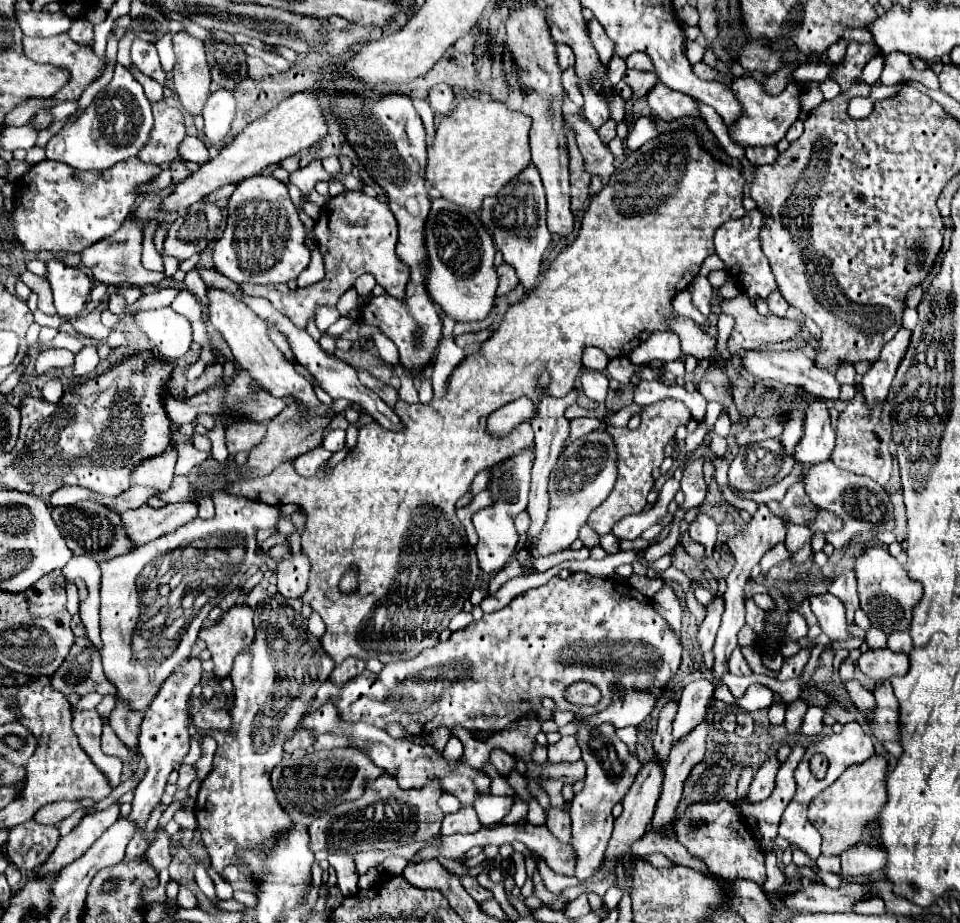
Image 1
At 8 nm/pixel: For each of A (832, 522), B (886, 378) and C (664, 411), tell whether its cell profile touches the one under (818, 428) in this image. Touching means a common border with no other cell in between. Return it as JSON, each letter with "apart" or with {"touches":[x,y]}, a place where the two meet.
{"A":"apart","B":"apart","C":"apart"}

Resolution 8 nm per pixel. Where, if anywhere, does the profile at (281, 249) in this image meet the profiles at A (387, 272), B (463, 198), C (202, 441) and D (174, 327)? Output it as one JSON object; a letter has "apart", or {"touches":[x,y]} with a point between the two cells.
{"A":{"touches":[263,284]},"B":"apart","C":"apart","D":"apart"}

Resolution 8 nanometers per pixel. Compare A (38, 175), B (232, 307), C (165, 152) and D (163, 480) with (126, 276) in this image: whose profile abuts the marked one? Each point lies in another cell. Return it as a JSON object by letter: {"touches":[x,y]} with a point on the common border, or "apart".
{"A":{"touches":[109,235]},"B":"apart","C":"apart","D":"apart"}

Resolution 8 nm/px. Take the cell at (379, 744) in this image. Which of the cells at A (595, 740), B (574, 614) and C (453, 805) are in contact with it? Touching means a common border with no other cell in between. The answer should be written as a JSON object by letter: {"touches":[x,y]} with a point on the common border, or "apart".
{"A":"apart","B":{"touches":[341,719]},"C":{"touches":[456,797]}}

